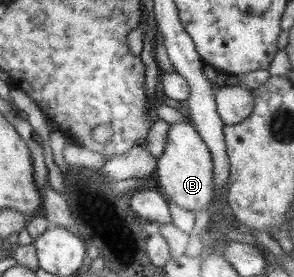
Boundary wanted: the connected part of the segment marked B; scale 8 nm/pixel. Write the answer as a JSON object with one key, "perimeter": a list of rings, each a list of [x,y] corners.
{"perimeter":[[[190,122],[170,124],[166,148],[157,158],[158,189],[165,198],[173,200],[180,208],[191,210],[207,209],[214,198],[213,162],[210,149]]]}

